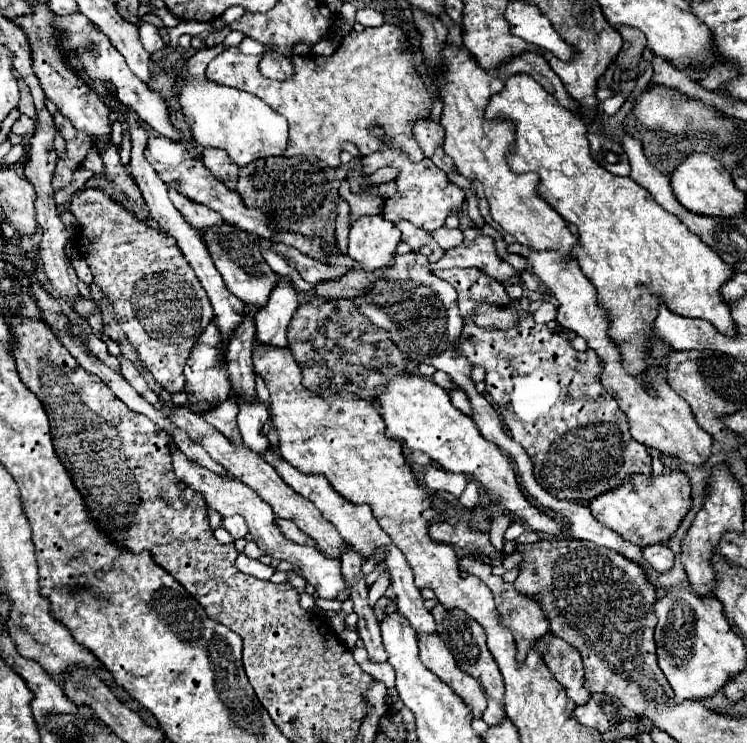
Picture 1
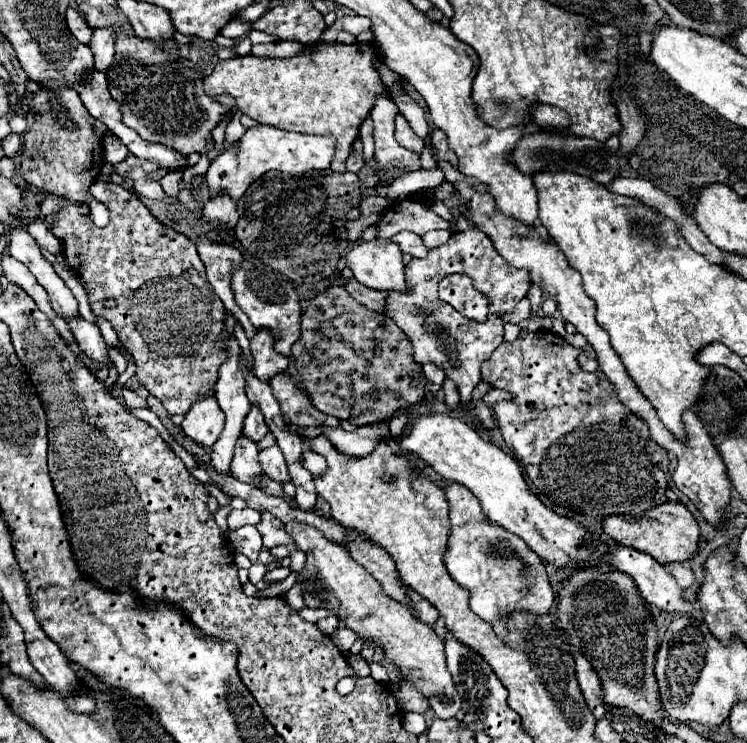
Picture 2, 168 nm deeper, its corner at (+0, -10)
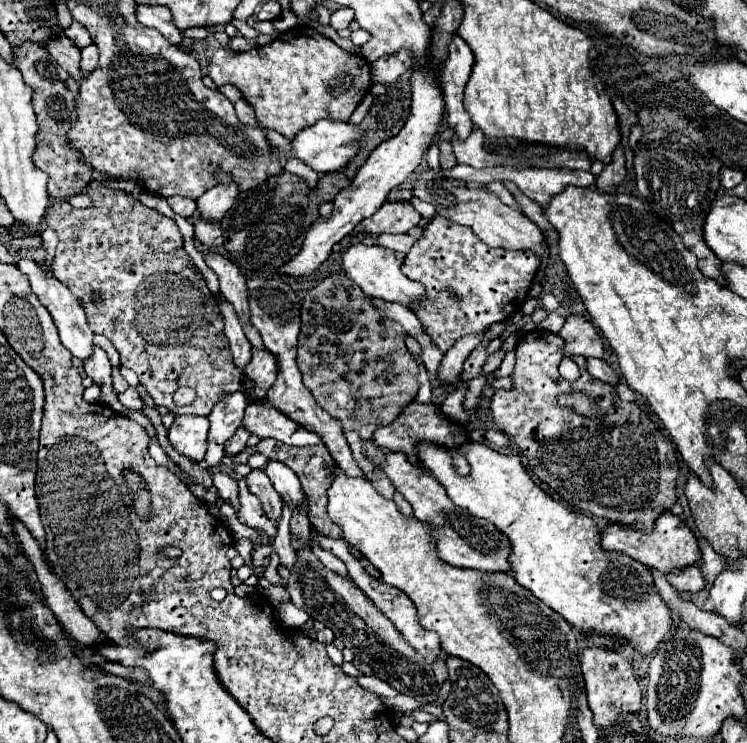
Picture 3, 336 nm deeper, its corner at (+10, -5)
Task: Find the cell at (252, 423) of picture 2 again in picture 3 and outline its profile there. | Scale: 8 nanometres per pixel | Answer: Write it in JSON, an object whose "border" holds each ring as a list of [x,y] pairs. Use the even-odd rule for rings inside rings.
{"border":[[[240,426],[238,430],[236,430],[236,434],[226,442],[226,454],[228,456],[234,456],[234,454],[238,454],[238,452],[242,452],[244,448],[246,448],[246,440],[250,438],[250,432],[244,428],[244,426]]]}

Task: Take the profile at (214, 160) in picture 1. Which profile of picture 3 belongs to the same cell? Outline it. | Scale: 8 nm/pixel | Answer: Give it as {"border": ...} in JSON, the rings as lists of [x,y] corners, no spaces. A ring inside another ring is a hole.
{"border":[[[200,218],[194,222],[196,238],[206,246],[220,246],[222,244],[222,224],[220,222],[206,222],[206,218]]]}

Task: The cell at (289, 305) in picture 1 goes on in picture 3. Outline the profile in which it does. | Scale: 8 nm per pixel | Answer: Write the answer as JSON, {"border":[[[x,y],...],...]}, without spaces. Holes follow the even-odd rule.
{"border":[[[252,348],[252,360],[244,370],[244,378],[254,384],[254,396],[264,398],[266,390],[276,380],[276,360],[270,352]]]}

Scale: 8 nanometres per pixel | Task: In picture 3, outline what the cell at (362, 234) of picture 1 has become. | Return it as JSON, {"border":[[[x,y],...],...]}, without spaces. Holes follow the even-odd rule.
{"border":[[[362,242],[350,246],[342,254],[342,270],[346,272],[346,276],[354,284],[358,284],[364,290],[366,296],[372,296],[372,298],[382,298],[382,300],[388,300],[388,302],[398,302],[398,304],[408,306],[416,300],[420,300],[422,294],[424,294],[424,290],[422,290],[424,286],[406,278],[400,272],[400,262],[396,260],[394,252],[384,248],[384,246],[366,246]]]}

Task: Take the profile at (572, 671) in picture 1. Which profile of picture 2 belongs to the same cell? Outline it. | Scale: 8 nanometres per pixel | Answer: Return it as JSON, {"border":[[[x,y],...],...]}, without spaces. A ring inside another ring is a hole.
{"border":[[[576,653],[576,675],[578,675],[578,683],[586,697],[590,711],[594,713],[596,719],[604,719],[608,713],[608,705],[604,703],[602,681],[600,681],[598,673],[594,671],[592,663],[588,663],[588,659],[584,659],[582,653]]]}

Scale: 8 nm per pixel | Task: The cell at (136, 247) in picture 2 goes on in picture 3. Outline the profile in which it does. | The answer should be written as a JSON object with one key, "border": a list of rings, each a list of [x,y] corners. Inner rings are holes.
{"border":[[[92,180],[90,186],[86,186],[86,194],[92,198],[90,208],[78,210],[66,200],[58,200],[46,208],[44,220],[60,238],[50,266],[54,276],[82,300],[92,332],[112,340],[122,366],[138,374],[140,384],[152,396],[156,406],[164,406],[174,414],[208,416],[222,394],[242,388],[242,374],[232,364],[218,302],[210,294],[202,272],[182,248],[182,234],[176,222],[144,206],[132,194],[106,188],[98,180]],[[94,292],[100,294],[100,302],[96,304],[92,302]],[[182,386],[196,390],[196,402],[178,408],[172,402],[172,394]]]}

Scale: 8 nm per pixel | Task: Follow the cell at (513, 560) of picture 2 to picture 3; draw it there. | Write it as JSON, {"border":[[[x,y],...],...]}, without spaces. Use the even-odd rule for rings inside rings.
{"border":[[[392,452],[386,456],[382,470],[392,480],[396,490],[412,504],[414,518],[430,522],[436,526],[432,530],[432,536],[436,538],[436,550],[442,562],[456,566],[456,568],[468,568],[468,570],[482,570],[482,572],[512,572],[510,570],[510,540],[494,528],[490,522],[482,518],[470,516],[466,510],[454,506],[454,502],[448,498],[444,486],[420,464],[412,464],[406,454]]]}

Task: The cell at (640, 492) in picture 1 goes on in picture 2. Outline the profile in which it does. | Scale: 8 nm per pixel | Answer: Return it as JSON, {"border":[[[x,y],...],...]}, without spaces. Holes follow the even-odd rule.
{"border":[[[670,501],[662,503],[648,511],[648,519],[642,517],[636,521],[628,521],[620,515],[612,515],[604,521],[602,529],[616,543],[620,543],[624,547],[632,547],[636,551],[644,551],[644,553],[652,555],[660,565],[674,563],[674,561],[684,563],[688,559],[692,559],[694,555],[698,555],[700,527],[698,527],[696,519],[692,517],[692,513],[682,503],[670,503]]]}

